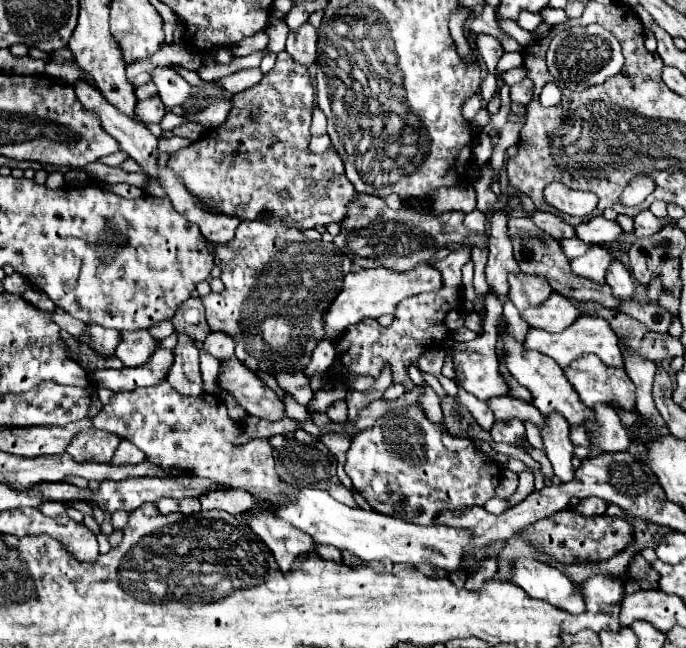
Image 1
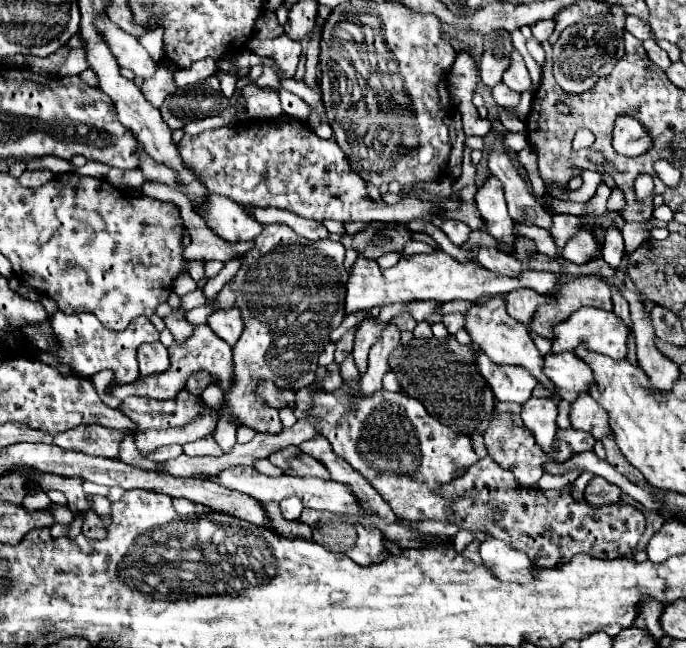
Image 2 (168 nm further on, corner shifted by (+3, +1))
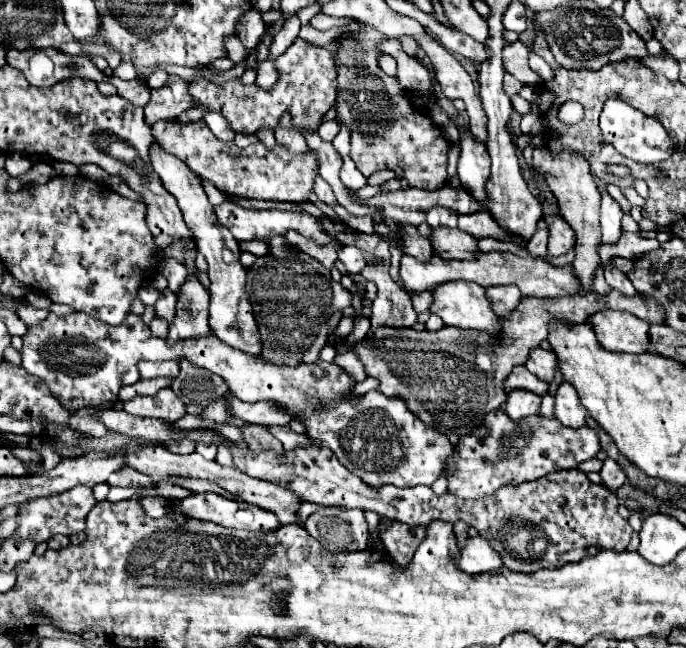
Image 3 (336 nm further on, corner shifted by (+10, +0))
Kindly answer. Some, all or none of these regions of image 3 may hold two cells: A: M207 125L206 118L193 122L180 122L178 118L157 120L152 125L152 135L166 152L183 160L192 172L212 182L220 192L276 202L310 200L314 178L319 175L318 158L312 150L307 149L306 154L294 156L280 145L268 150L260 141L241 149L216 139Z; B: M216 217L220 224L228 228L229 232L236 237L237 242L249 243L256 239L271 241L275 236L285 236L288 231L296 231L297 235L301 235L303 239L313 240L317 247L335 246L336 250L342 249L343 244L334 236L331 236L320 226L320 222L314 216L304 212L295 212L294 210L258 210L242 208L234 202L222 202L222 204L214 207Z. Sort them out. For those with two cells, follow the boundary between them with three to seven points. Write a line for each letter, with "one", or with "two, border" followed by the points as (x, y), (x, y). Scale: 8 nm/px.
A: one
B: one

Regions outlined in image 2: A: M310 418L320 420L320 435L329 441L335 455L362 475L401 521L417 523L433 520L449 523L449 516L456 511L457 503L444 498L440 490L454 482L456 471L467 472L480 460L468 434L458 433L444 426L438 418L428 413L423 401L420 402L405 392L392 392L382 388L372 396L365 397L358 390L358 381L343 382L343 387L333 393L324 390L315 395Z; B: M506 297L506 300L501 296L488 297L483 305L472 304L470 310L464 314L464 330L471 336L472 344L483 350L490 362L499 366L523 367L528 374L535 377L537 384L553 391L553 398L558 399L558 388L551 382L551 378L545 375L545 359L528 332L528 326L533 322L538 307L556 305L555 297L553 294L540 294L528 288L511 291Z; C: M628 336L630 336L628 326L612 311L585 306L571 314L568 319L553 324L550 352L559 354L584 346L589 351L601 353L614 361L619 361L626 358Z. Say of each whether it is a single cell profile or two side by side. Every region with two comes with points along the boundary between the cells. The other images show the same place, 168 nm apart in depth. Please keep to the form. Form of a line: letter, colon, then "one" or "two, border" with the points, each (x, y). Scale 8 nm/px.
A: one
B: two, border (506, 300), (506, 312), (519, 322), (528, 325)
C: one

